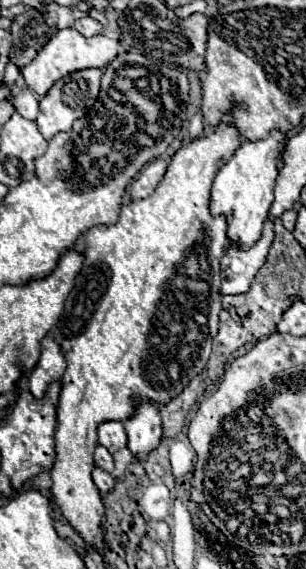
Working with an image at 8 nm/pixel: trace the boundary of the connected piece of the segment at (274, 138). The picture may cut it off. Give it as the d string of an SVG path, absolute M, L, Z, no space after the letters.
M279 130L271 132L267 138L249 142L245 140L233 154L233 158L217 172L211 188L211 214L225 214L227 216L227 238L241 248L253 246L259 236L263 222L267 218L269 206L273 202L273 184L277 178L277 164L279 156L285 148L287 136Z

